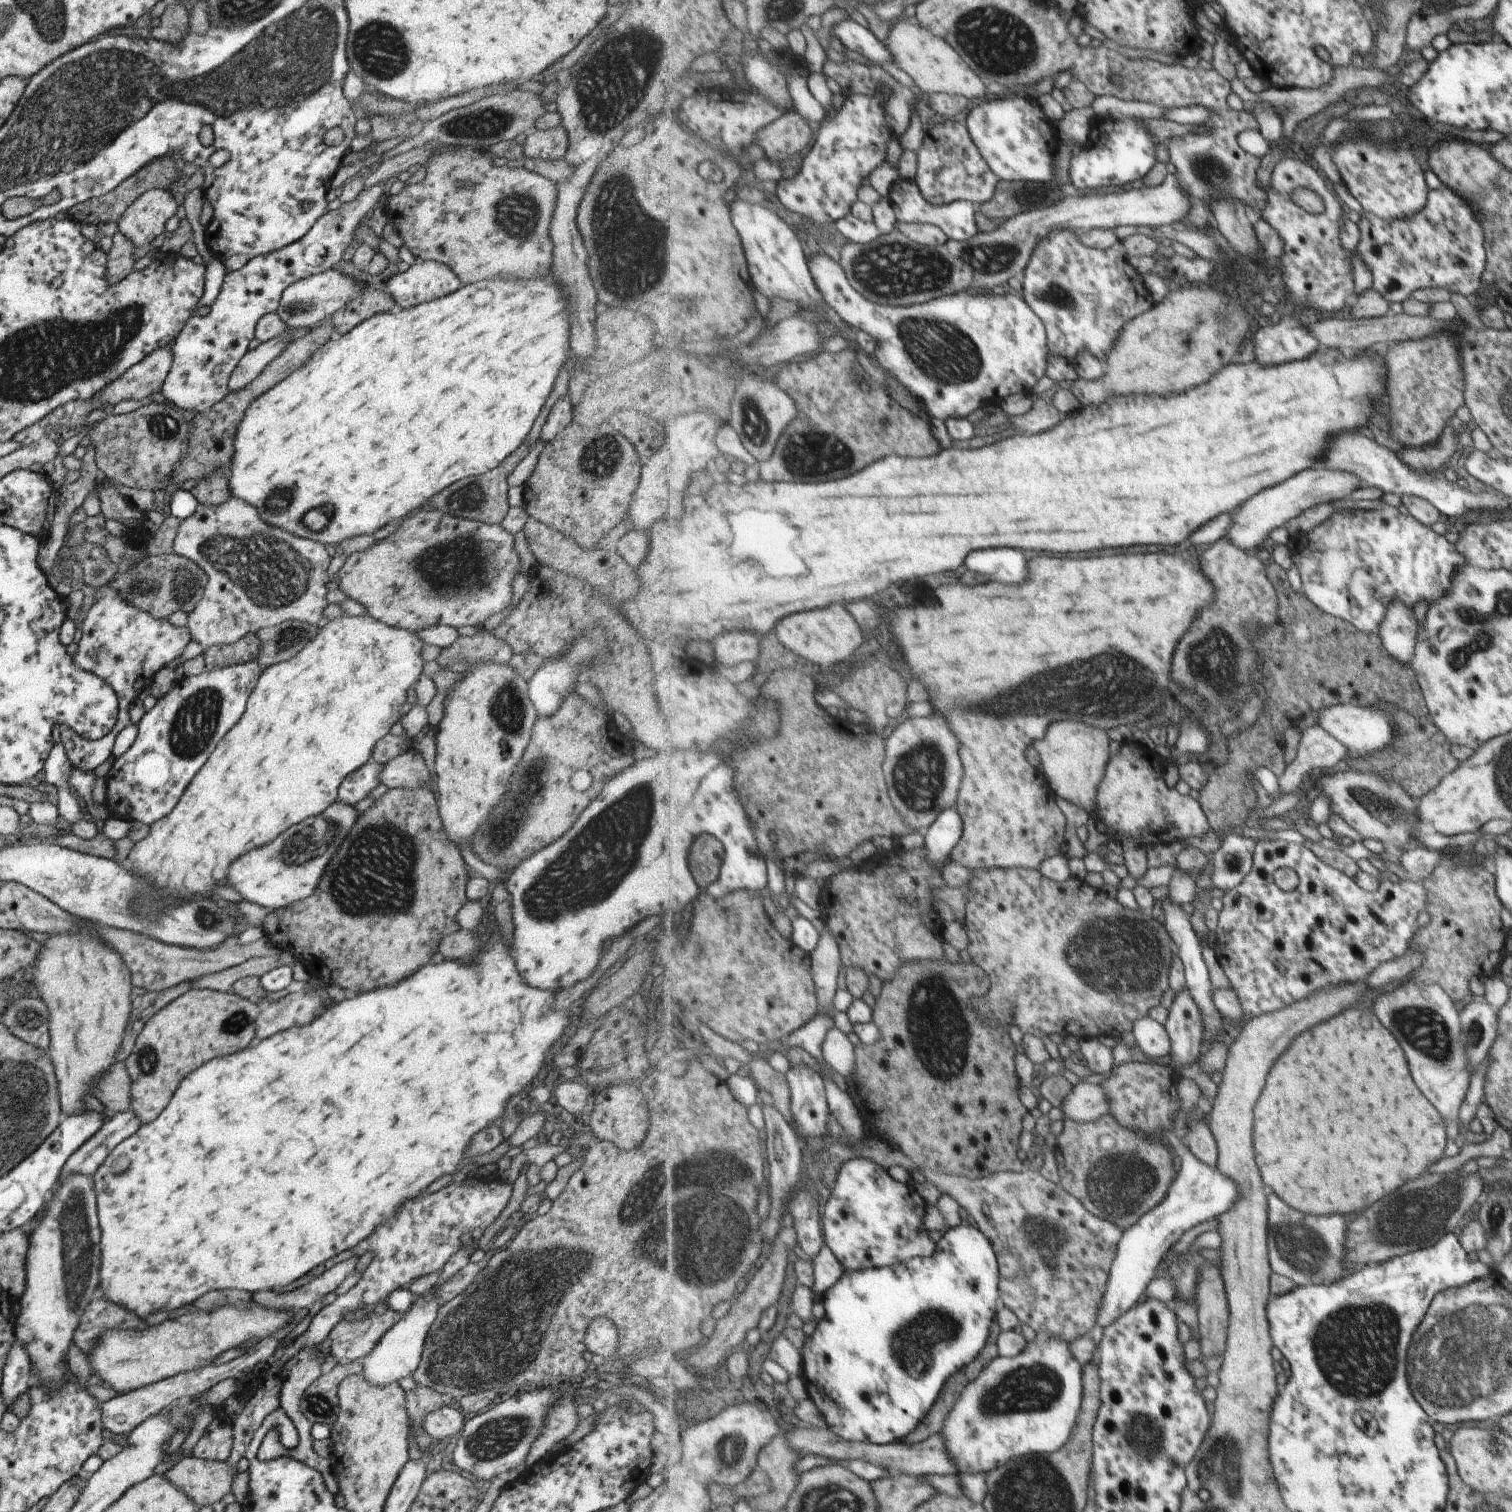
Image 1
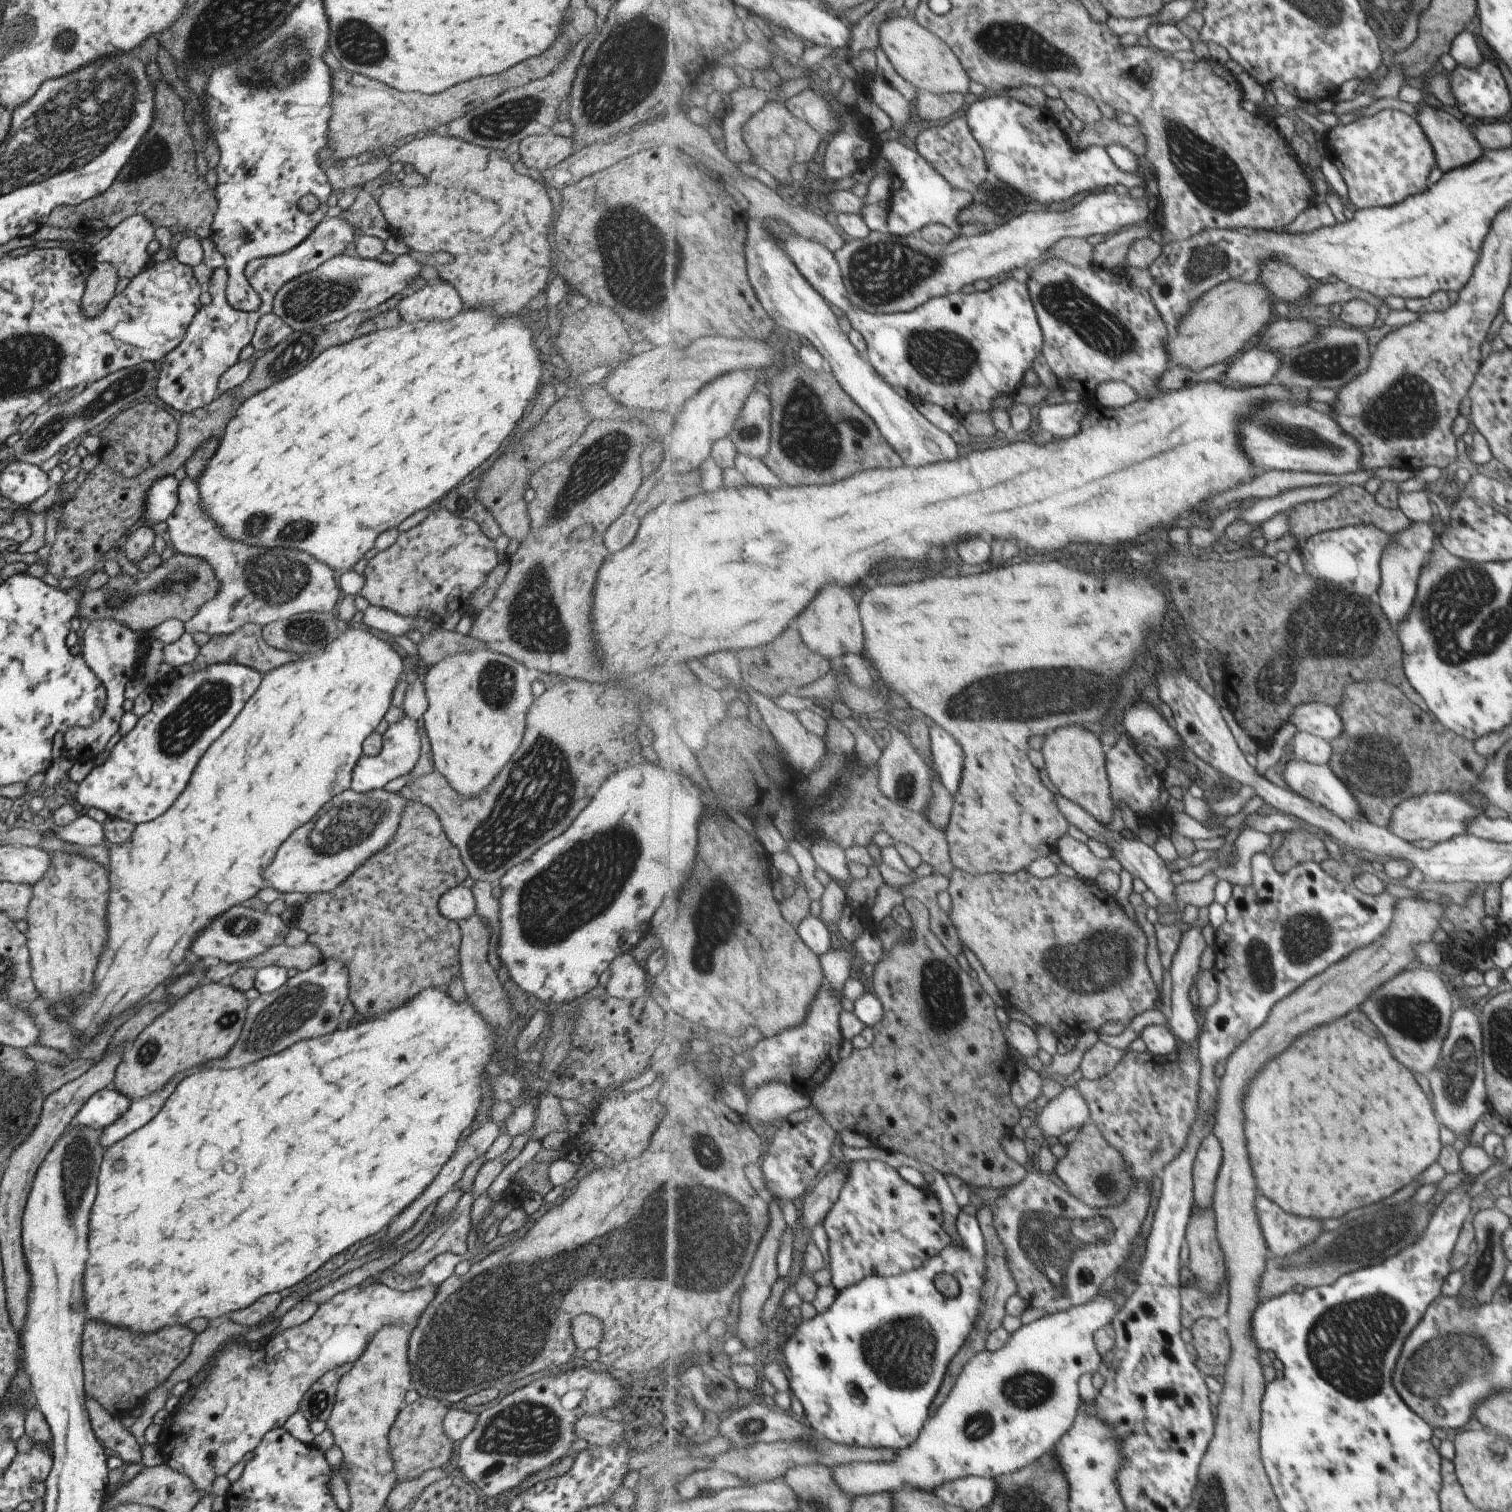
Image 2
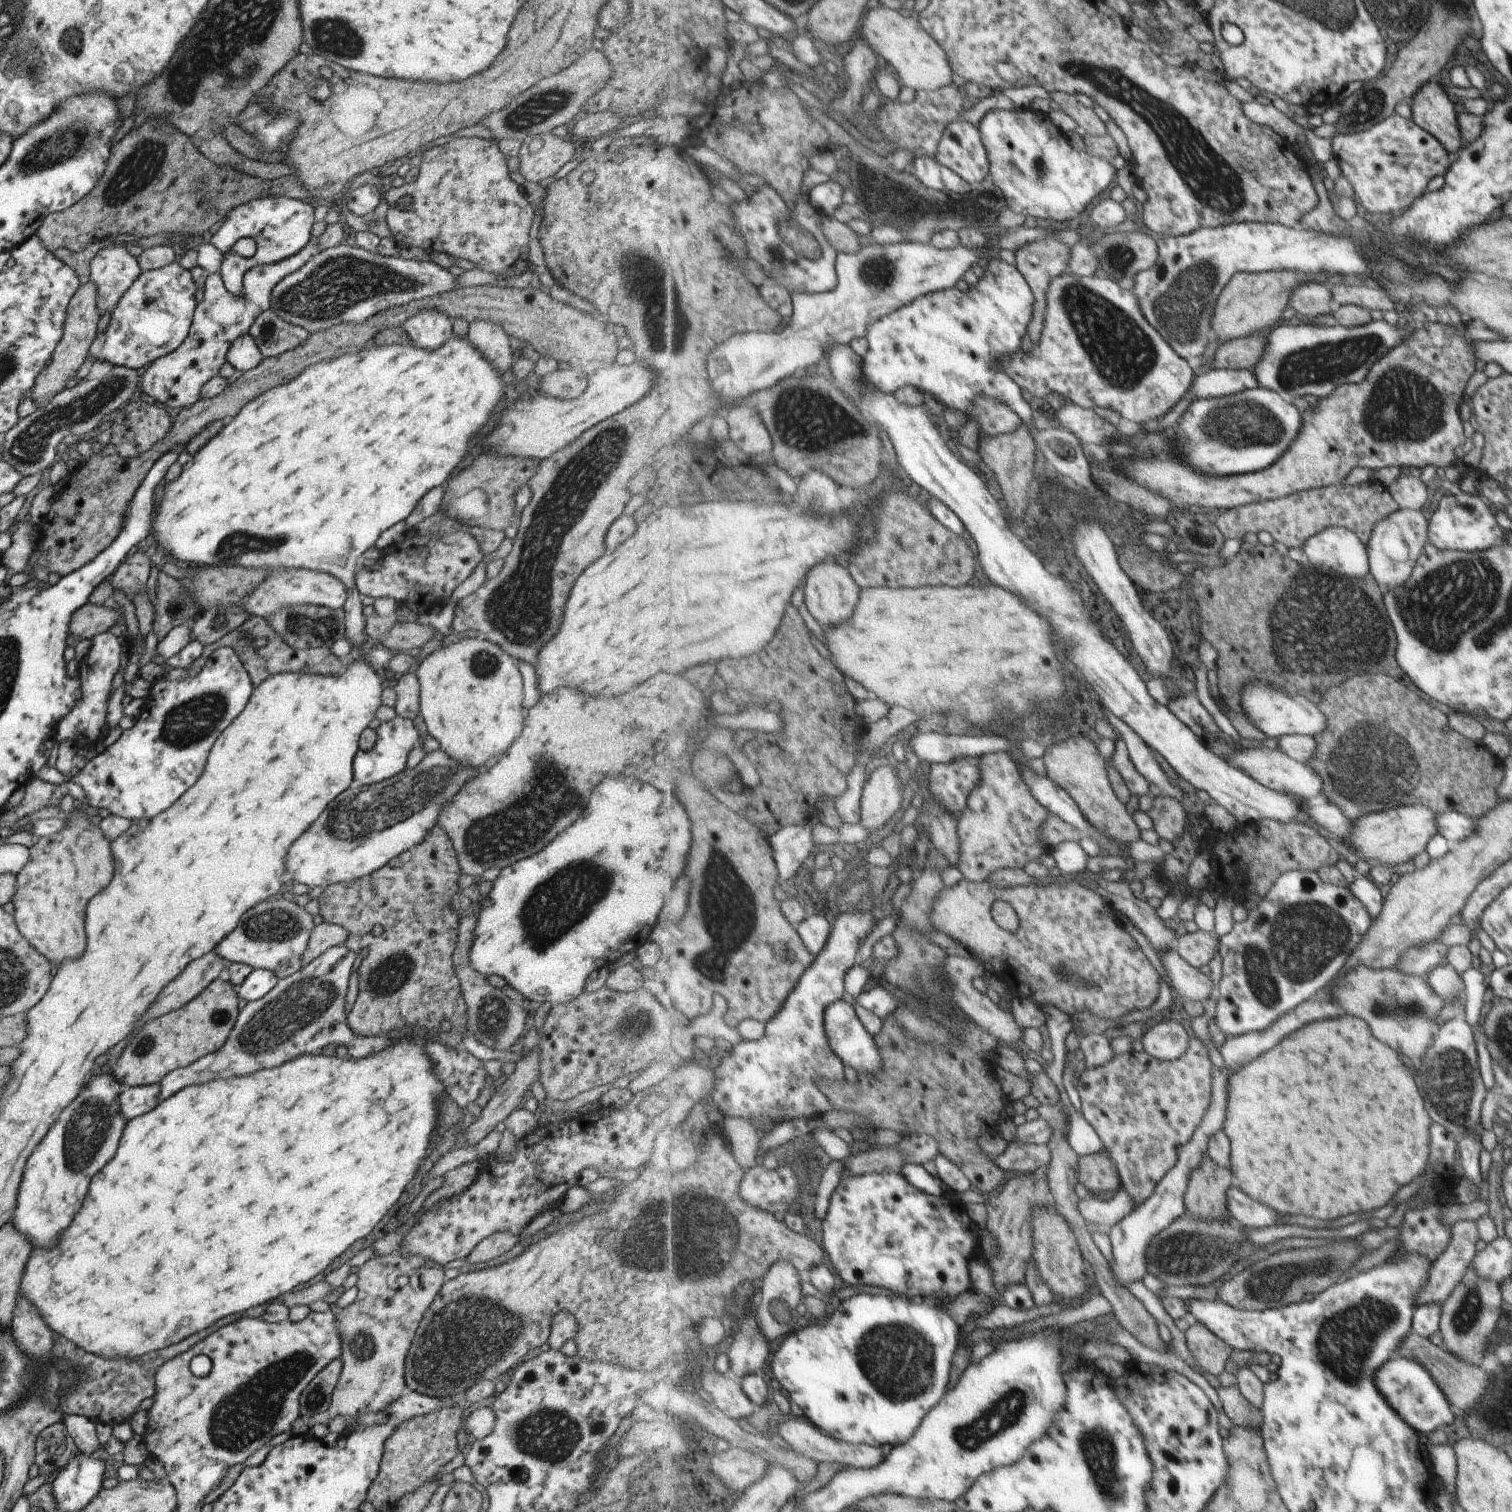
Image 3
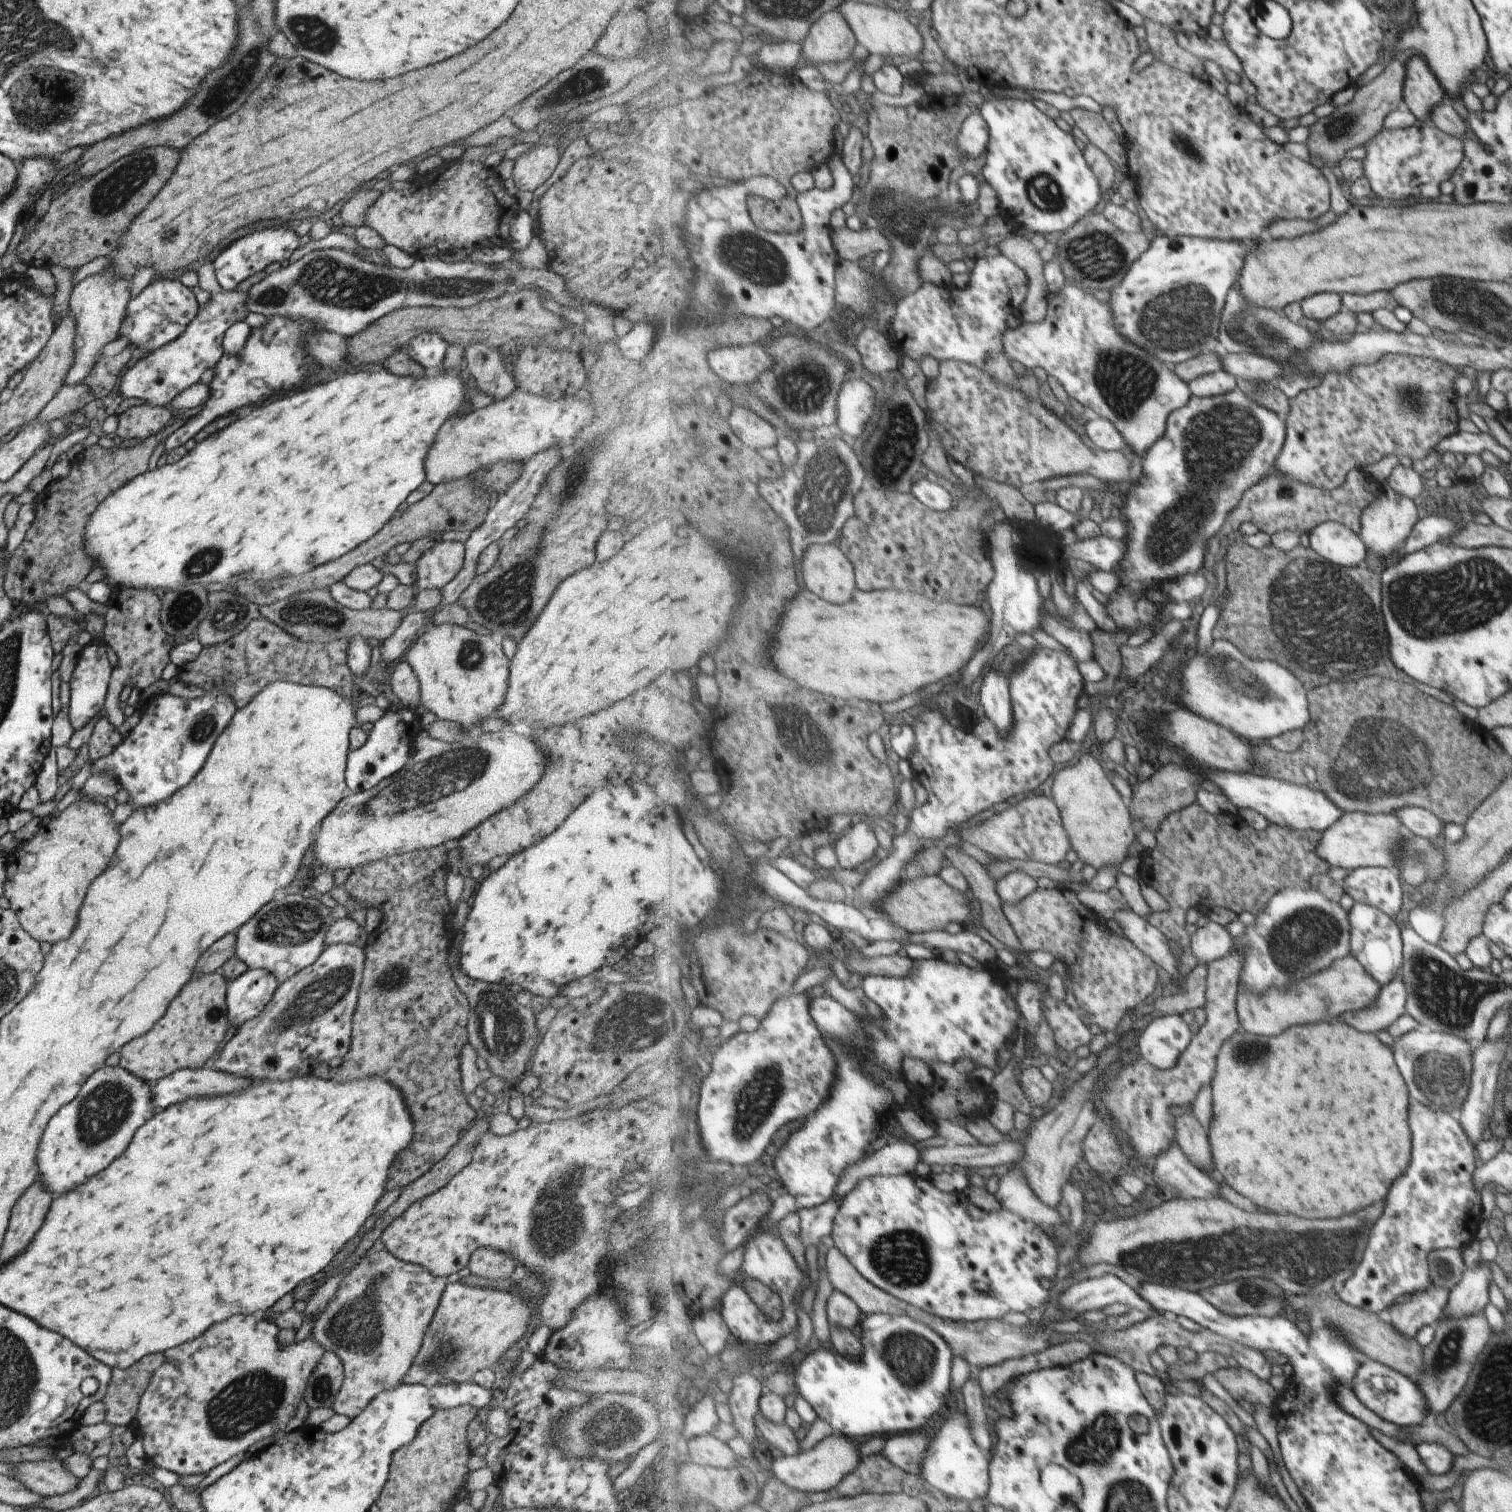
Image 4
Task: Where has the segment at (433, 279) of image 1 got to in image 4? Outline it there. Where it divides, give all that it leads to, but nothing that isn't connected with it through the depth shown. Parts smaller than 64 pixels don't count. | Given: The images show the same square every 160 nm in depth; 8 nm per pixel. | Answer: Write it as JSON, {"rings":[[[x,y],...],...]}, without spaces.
{"rings":[[[424,332],[412,338],[404,349],[412,360],[422,365],[426,371],[430,371],[439,369],[448,346],[448,342],[440,334]]]}

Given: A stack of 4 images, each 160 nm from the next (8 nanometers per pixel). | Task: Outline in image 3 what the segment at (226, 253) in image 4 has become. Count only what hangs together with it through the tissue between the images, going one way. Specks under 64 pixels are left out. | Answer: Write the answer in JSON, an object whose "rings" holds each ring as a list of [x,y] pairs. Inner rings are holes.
{"rings":[[[286,196],[253,200],[232,210],[210,240],[223,256],[219,275],[225,287],[232,294],[241,295],[243,276],[248,270],[256,265],[277,263],[300,252],[311,241],[310,230],[314,223],[313,204]],[[242,238],[252,238],[256,242],[256,252],[250,258],[232,252],[234,244]]]}

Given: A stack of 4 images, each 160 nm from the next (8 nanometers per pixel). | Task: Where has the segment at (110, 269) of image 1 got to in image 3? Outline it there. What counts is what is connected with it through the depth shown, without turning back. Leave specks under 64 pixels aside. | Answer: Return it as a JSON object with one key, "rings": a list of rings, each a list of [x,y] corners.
{"rings":[[[90,281],[81,286],[70,299],[62,338],[56,345],[53,357],[49,360],[49,365],[38,374],[38,378],[34,381],[33,388],[30,390],[30,397],[35,405],[48,404],[56,393],[71,385],[77,370],[89,356],[91,344],[97,336],[97,324],[100,319],[100,314],[97,311],[96,295],[97,288],[94,286],[93,281]]]}

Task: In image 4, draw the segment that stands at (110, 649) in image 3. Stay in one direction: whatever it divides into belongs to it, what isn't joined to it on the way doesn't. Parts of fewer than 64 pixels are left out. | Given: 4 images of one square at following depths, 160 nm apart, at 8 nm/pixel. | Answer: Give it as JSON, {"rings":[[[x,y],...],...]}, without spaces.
{"rings":[[[95,640],[86,644],[80,650],[76,662],[76,668],[70,680],[70,702],[68,702],[68,718],[74,731],[84,728],[96,714],[105,708],[107,689],[113,667],[107,658],[107,647],[103,641]]]}

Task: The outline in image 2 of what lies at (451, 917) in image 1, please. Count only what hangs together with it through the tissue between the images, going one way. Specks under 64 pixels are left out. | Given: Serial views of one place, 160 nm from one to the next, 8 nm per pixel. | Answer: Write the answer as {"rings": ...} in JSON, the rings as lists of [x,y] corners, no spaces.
{"rings":[[[421,799],[410,800],[407,808],[401,816],[399,827],[391,842],[378,851],[373,857],[370,857],[361,867],[356,869],[346,881],[334,890],[327,890],[326,893],[314,893],[310,896],[309,901],[300,908],[301,921],[298,927],[306,931],[306,938],[314,946],[321,950],[322,960],[327,958],[342,959],[349,970],[349,996],[353,1002],[358,1019],[378,1018],[378,1014],[386,1014],[386,1010],[394,1010],[394,1006],[402,1006],[404,1000],[413,999],[416,994],[428,989],[438,989],[448,991],[450,982],[454,976],[460,974],[459,970],[459,946],[461,943],[461,930],[459,923],[447,918],[439,911],[439,900],[441,896],[450,889],[457,887],[469,875],[469,870],[462,862],[459,850],[454,846],[444,832],[439,816],[428,805],[424,805]]]}

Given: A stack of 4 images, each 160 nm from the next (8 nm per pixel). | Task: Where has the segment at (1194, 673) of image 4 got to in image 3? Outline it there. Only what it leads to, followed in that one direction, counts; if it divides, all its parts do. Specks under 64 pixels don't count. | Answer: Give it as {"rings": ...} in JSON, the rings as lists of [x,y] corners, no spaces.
{"rings":[[[1254,682],[1244,694],[1244,707],[1248,719],[1270,738],[1282,739],[1286,735],[1312,735],[1323,733],[1330,722],[1324,711],[1307,695],[1291,695],[1268,684]]]}

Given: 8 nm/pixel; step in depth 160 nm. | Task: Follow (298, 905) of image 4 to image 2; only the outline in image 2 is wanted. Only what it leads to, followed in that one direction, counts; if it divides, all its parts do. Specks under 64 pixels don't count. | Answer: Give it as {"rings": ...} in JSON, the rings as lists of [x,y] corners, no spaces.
{"rings":[[[236,905],[227,910],[223,916],[213,919],[210,926],[204,929],[192,943],[190,954],[200,960],[218,960],[232,964],[247,964],[269,948],[284,945],[284,938],[289,932],[288,924],[278,914],[254,908]]]}

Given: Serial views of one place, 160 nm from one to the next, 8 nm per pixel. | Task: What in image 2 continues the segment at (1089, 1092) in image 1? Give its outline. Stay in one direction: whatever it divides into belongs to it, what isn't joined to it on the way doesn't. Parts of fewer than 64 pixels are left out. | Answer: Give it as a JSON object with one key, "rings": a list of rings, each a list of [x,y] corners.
{"rings":[[[1067,1088],[1036,1116],[1041,1132],[1048,1136],[1064,1136],[1076,1126],[1092,1121],[1091,1108],[1084,1095],[1076,1088]]]}

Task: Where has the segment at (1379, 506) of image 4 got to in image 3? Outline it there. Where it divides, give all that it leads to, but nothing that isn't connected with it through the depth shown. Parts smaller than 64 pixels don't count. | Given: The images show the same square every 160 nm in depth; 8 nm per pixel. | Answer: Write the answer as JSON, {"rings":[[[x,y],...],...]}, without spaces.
{"rings":[[[1399,508],[1396,513],[1378,521],[1372,536],[1365,541],[1369,558],[1369,574],[1377,581],[1382,592],[1403,585],[1411,575],[1415,562],[1427,543],[1427,514],[1421,510]]]}

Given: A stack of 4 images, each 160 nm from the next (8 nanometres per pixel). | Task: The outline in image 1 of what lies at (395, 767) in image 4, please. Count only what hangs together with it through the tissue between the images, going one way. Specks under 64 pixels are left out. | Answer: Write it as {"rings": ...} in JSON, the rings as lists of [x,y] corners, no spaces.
{"rings":[[[370,760],[346,776],[339,786],[337,800],[349,805],[355,805],[360,800],[364,800],[381,783],[380,773],[383,766],[374,760]]]}

